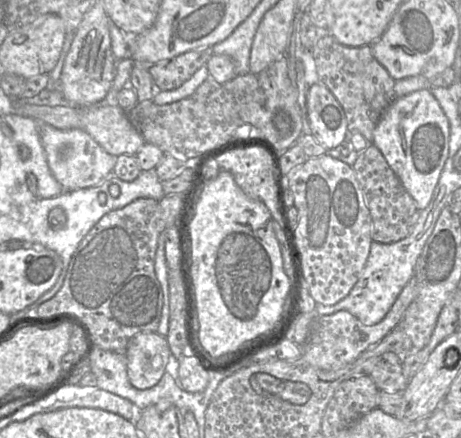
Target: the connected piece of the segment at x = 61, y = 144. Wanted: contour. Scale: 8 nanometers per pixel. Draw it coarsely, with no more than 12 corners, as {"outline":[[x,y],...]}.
{"outline":[[39,123],[49,169],[65,192],[97,186],[117,157],[84,130]]}

